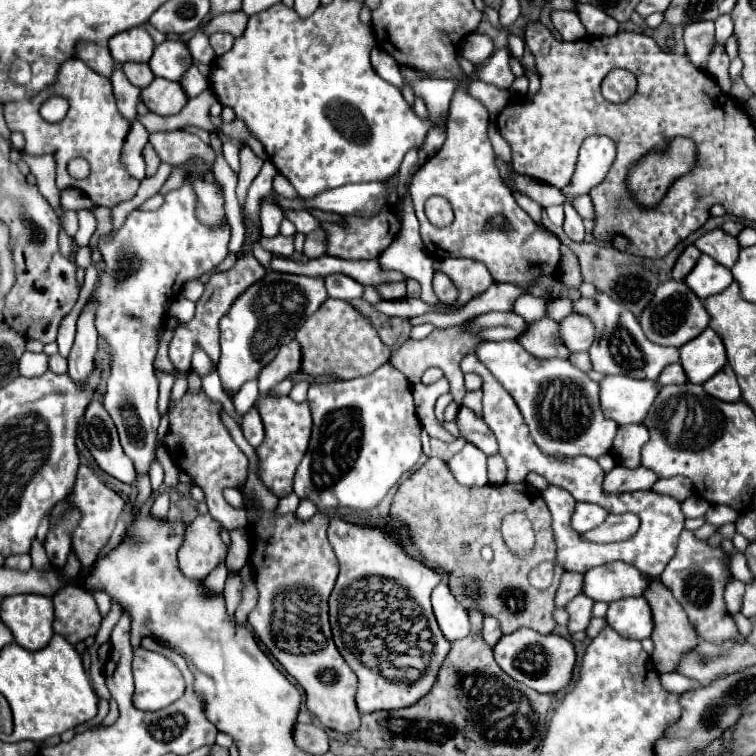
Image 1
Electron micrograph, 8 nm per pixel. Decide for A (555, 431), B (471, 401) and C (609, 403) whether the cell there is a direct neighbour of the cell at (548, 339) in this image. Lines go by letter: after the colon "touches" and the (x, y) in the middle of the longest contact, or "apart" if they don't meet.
A: touches (536, 356)
B: apart
C: apart

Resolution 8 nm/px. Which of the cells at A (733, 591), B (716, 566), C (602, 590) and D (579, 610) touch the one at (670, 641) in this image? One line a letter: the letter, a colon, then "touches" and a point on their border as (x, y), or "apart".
A: apart
B: touches (690, 622)
C: touches (646, 585)
D: apart

